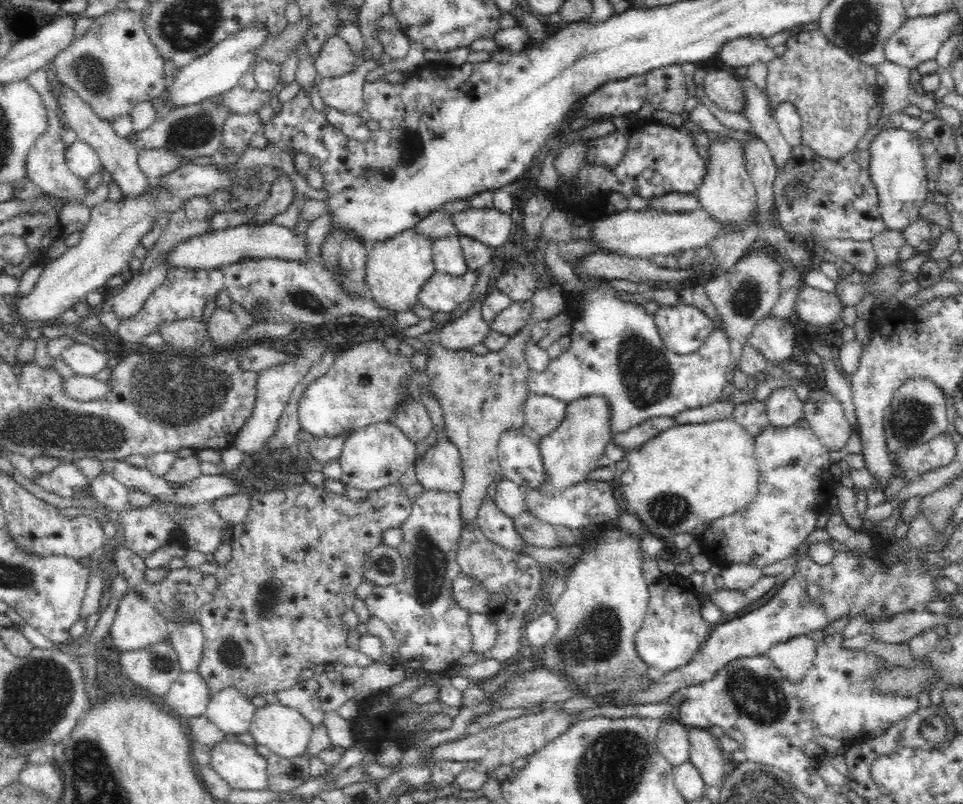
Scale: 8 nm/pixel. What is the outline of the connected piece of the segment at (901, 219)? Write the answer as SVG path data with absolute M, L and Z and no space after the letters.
M884 124L871 140L868 151L868 173L877 190L879 209L886 229L902 231L912 222L923 218L920 209L928 198L932 198L919 140L914 132Z

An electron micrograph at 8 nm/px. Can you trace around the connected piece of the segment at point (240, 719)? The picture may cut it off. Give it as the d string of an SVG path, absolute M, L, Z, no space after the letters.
M226 686L212 694L205 715L224 734L248 732L257 708L242 692Z

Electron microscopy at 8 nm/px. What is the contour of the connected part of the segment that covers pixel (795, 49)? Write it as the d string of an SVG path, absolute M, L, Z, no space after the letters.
M819 29L803 31L787 40L788 49L782 56L767 64L766 91L769 100L776 104L789 100L801 116L800 144L810 147L818 156L839 159L856 149L856 144L871 128L868 112L876 106L882 88L878 85L875 66L852 58L843 48L832 44Z

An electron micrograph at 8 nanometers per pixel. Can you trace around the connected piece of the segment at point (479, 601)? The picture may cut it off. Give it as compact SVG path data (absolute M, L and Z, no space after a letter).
M461 574L452 585L454 600L470 612L486 613L489 609L491 594L473 578Z

